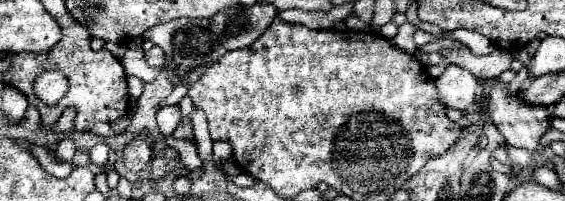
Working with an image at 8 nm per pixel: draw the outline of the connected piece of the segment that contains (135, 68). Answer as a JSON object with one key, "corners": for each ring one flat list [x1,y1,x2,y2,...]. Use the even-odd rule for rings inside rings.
{"corners":[[135,46,135,48,127,48,123,56,123,60,120,60,123,64,125,74,127,76,137,76,141,78,143,82,153,82,159,74,161,74,161,68,153,68,145,62,143,58,143,48,141,46]]}

